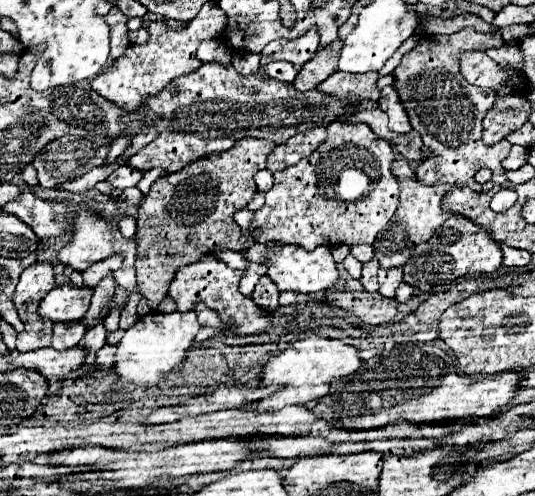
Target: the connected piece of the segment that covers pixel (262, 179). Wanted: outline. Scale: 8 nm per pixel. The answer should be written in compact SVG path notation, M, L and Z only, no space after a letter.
M270 170L256 172L256 186L260 192L268 192L272 188L272 172Z

